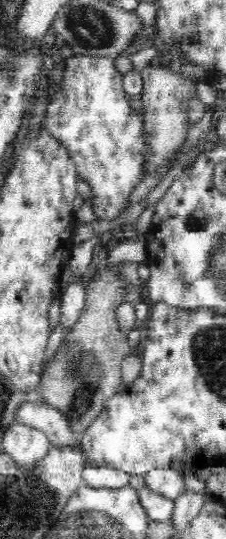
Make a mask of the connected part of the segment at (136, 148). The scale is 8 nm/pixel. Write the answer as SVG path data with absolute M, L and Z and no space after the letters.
M72 54L72 58L66 58L66 74L62 78L62 90L47 104L45 110L44 126L48 127L49 135L53 139L61 141L69 158L76 163L76 171L80 178L90 184L96 196L95 216L102 220L112 220L124 210L124 206L130 201L131 192L143 180L143 164L152 154L152 150L148 149L143 116L136 116L134 110L130 108L123 78L124 74L116 71L113 58L106 56L90 58L88 55L78 55L78 66L76 66L76 54Z

